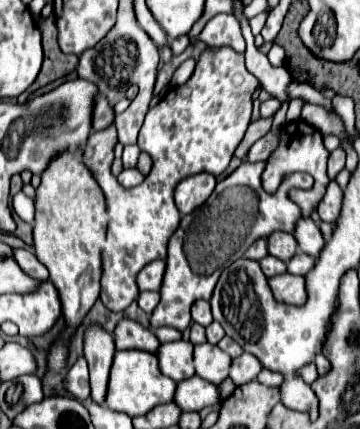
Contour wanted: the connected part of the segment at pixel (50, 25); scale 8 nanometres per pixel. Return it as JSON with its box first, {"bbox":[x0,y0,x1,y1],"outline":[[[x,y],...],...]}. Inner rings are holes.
{"bbox":[18,16,78,102],"outline":[[[40,16],[38,20],[38,26],[40,26],[40,32],[42,32],[42,44],[44,44],[44,64],[42,64],[42,70],[36,78],[36,82],[24,92],[20,94],[18,102],[26,102],[28,96],[46,86],[48,82],[54,82],[66,74],[70,74],[76,64],[78,64],[78,56],[76,54],[64,54],[58,46],[58,30],[56,30],[56,22],[54,22],[54,16]]]}

